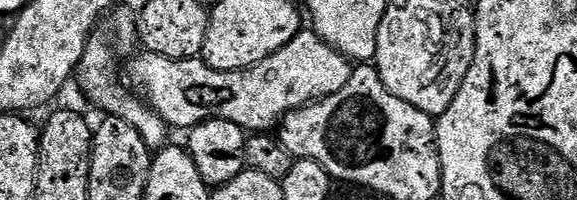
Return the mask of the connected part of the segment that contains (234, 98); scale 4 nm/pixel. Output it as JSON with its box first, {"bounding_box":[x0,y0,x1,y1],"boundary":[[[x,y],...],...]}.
{"bounding_box":[142,31,352,131],"boundary":[[[313,31],[297,33],[280,51],[268,55],[260,63],[240,71],[216,71],[208,67],[201,59],[193,61],[177,61],[167,59],[165,55],[143,52],[142,57],[142,89],[146,104],[166,120],[167,125],[175,130],[189,131],[194,126],[209,121],[211,117],[228,119],[228,123],[236,123],[247,131],[270,131],[281,122],[283,117],[300,107],[310,105],[313,101],[324,99],[328,95],[336,95],[348,83],[352,72],[352,63],[340,51],[336,51],[320,35]]]}

